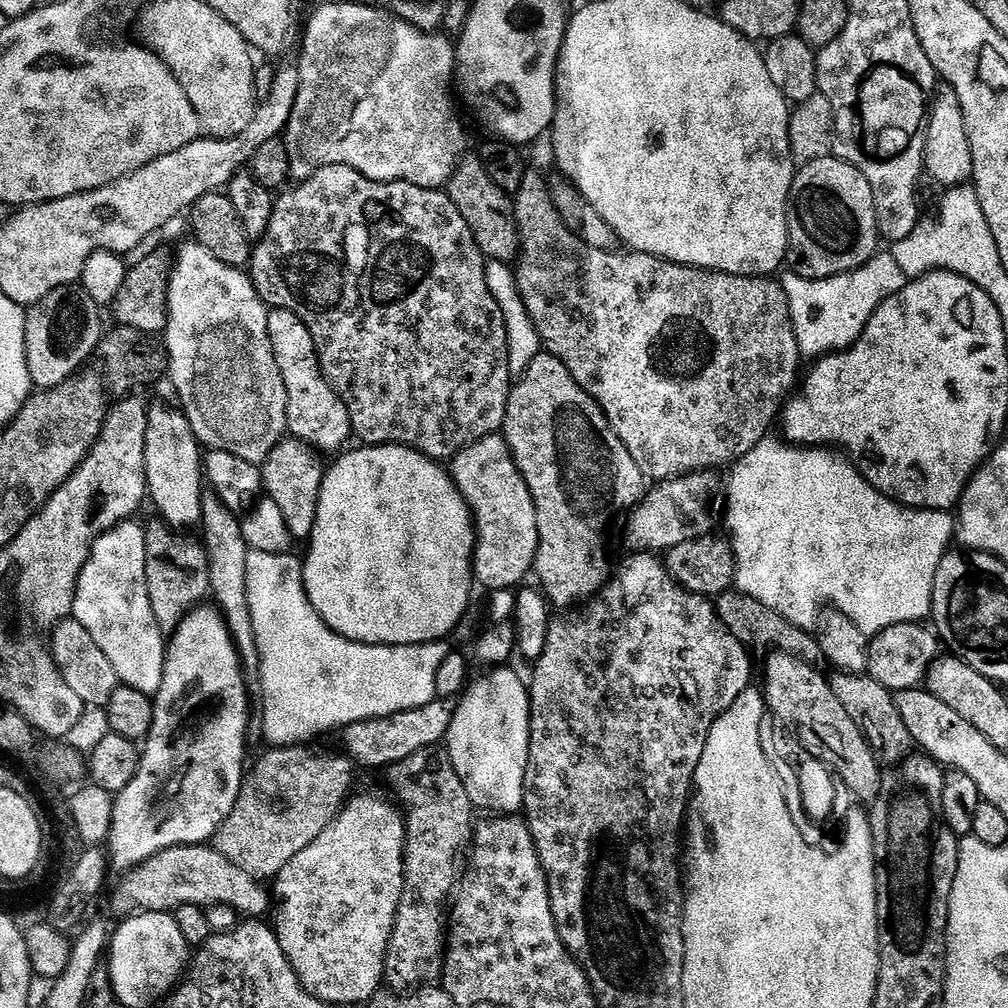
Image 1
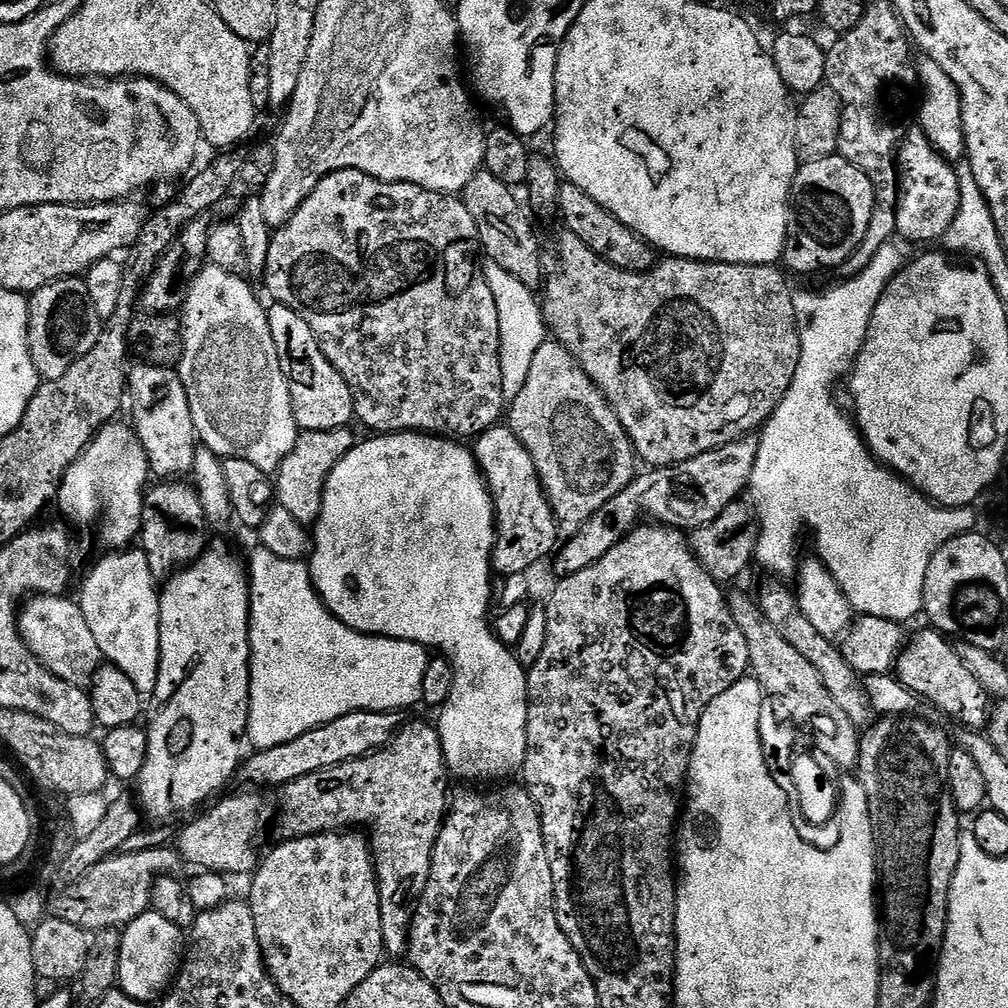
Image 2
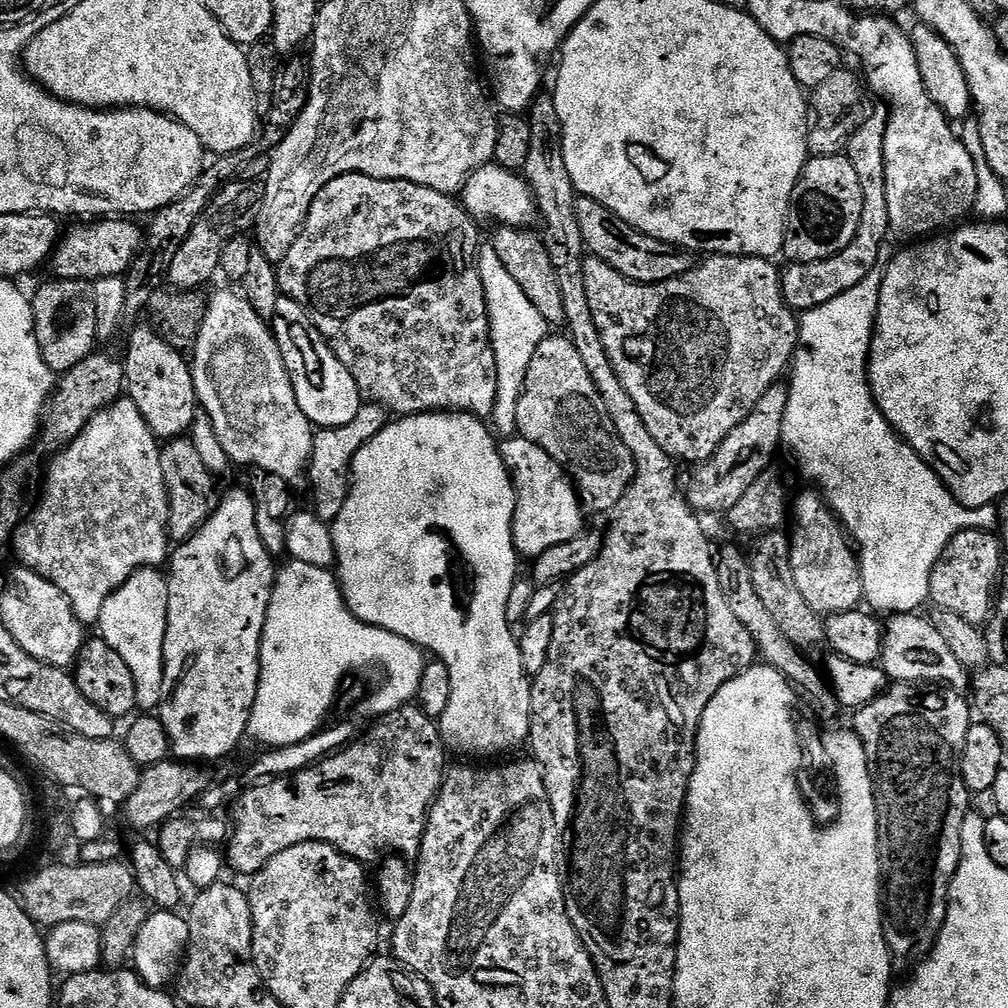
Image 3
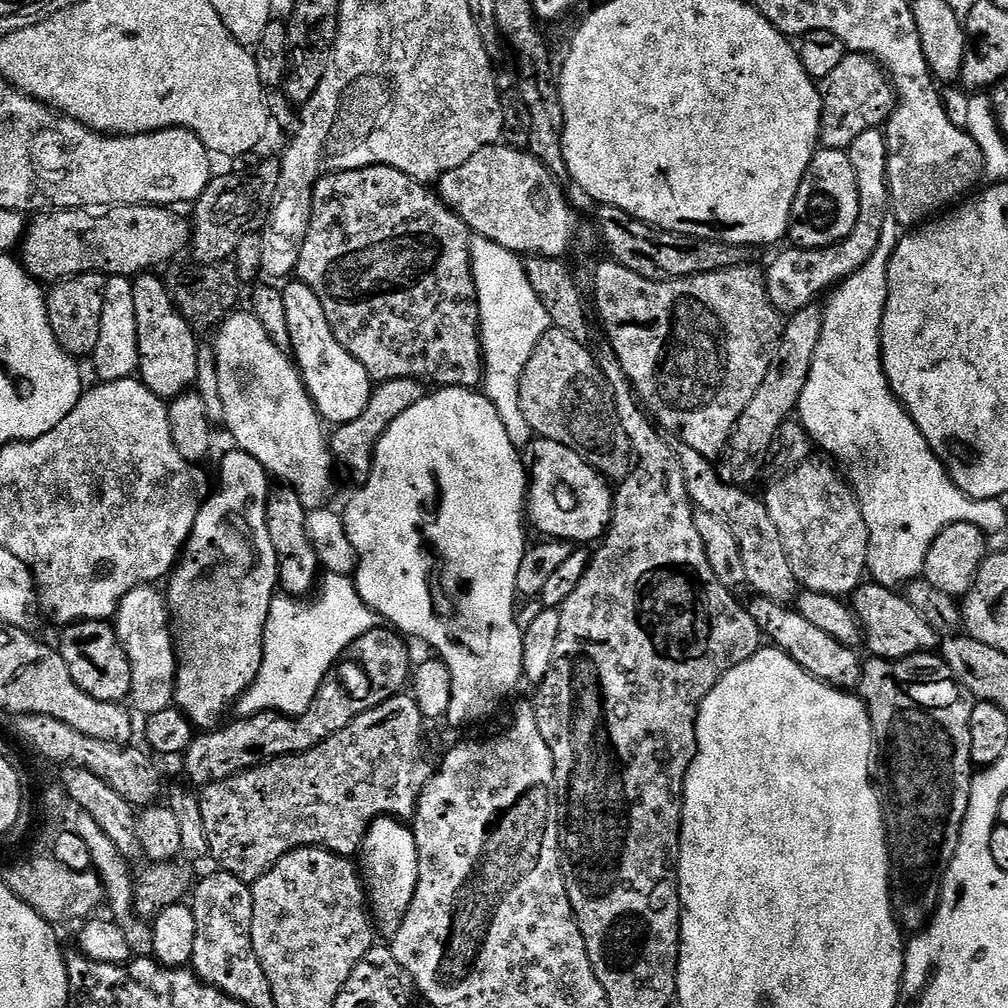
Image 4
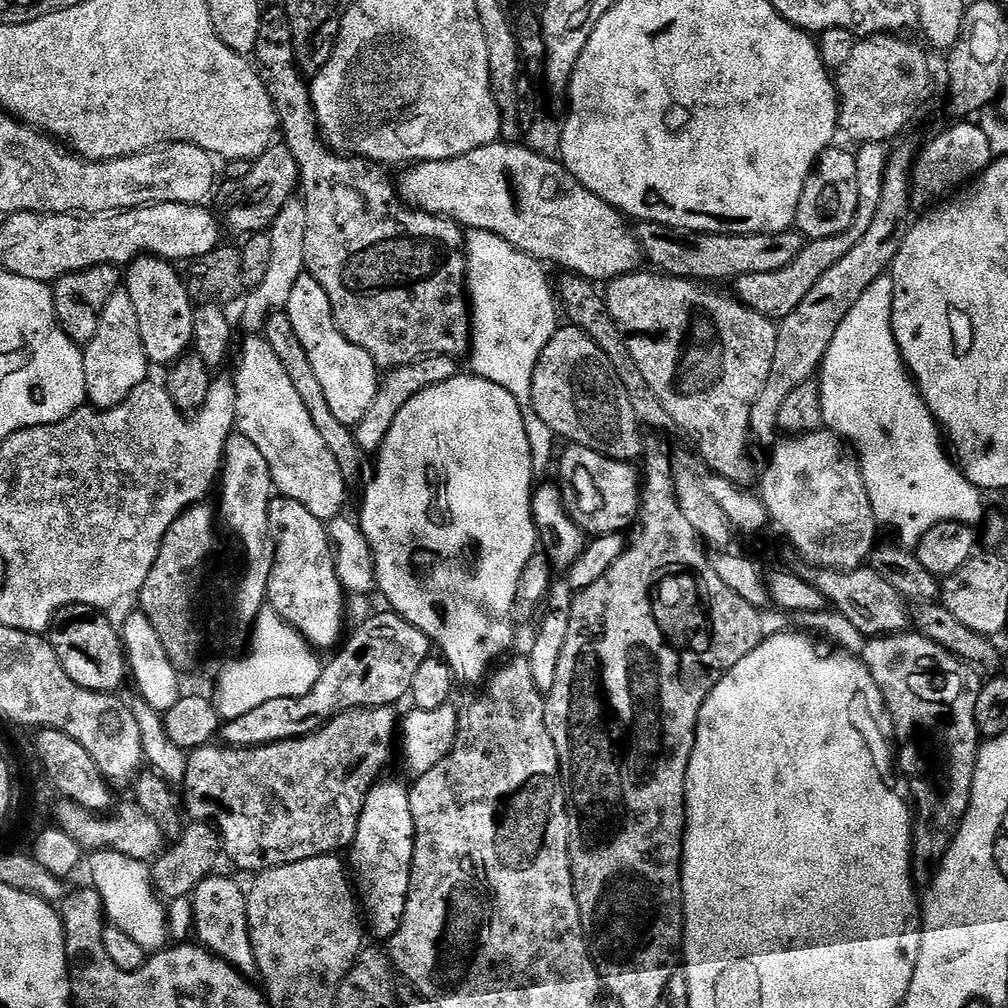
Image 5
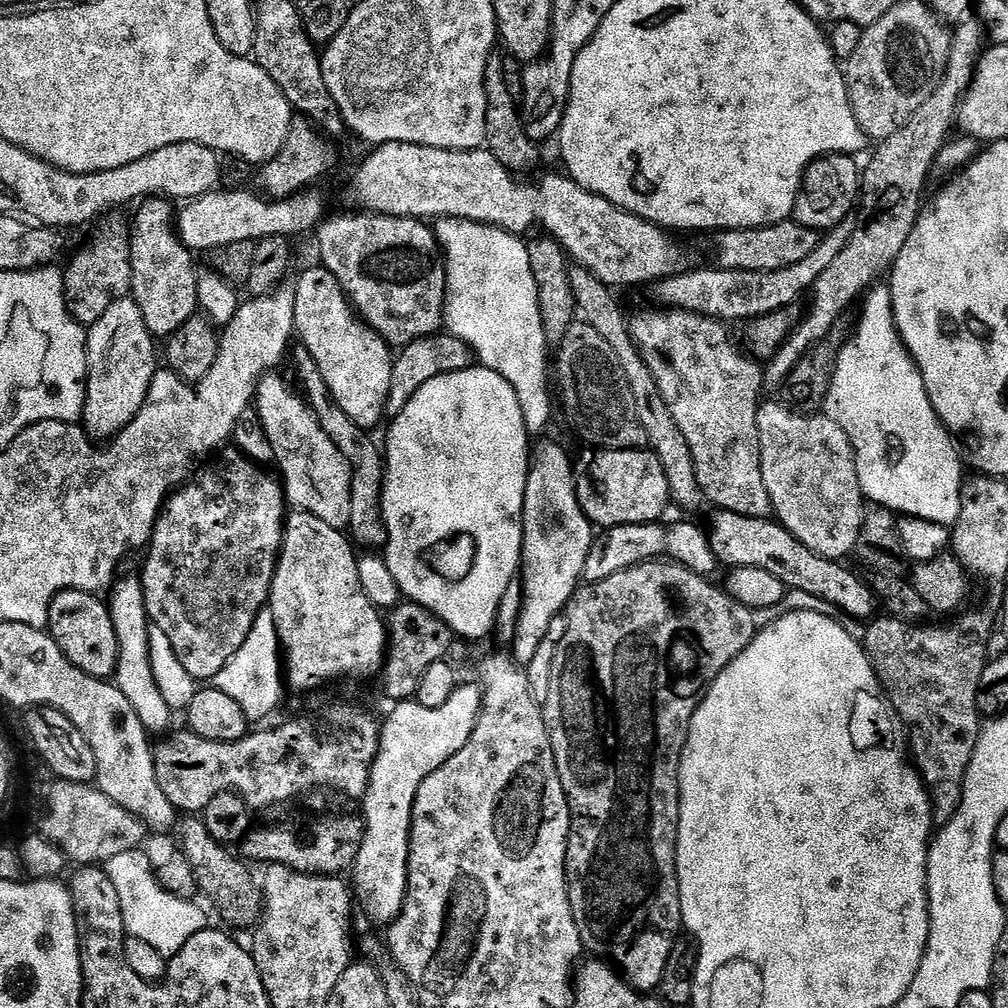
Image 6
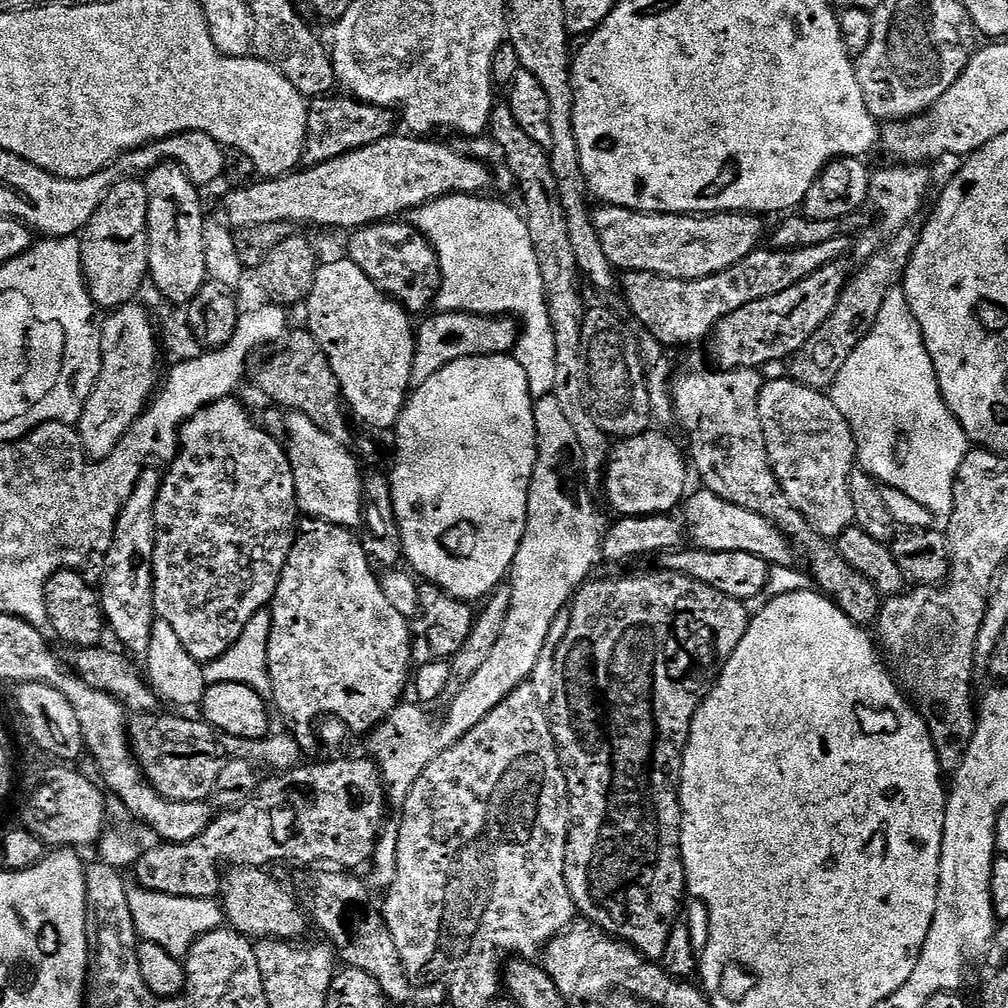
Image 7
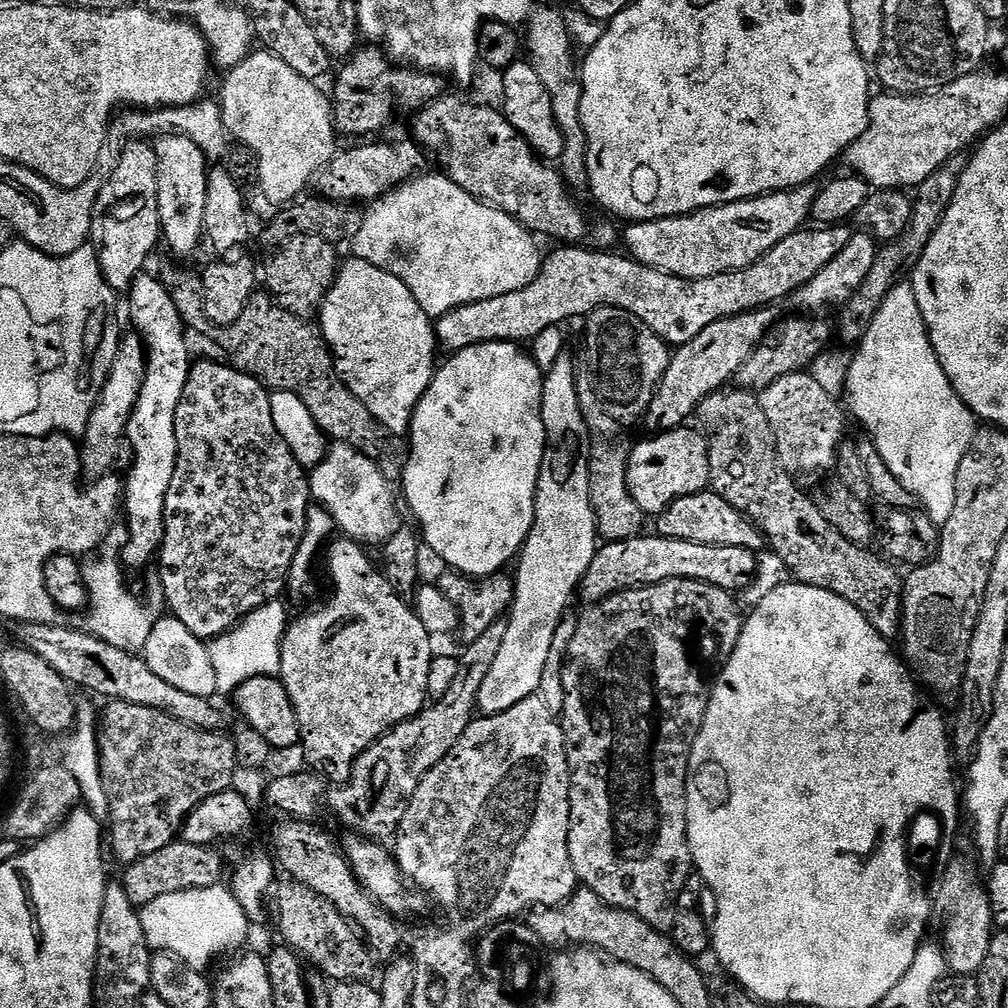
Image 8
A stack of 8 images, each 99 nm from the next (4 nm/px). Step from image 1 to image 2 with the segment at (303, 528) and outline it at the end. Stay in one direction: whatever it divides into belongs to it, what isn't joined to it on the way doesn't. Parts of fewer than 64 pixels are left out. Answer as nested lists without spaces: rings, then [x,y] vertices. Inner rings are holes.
[[[351,427],[313,432],[301,431],[294,450],[286,454],[279,470],[274,474],[274,496],[279,507],[290,510],[294,518],[305,522],[315,521],[319,517],[325,482],[328,481],[334,466],[338,466],[338,462],[342,462],[342,458],[354,447],[352,431]]]

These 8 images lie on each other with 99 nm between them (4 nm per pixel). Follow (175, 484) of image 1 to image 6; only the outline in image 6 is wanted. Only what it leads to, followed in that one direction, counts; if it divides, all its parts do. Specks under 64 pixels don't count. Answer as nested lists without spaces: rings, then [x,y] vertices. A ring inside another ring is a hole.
[[[148,198],[137,208],[140,209],[136,212],[136,225],[133,223],[130,228],[132,238],[132,290],[130,296],[142,310],[142,316],[146,318],[146,324],[153,337],[175,337],[185,322],[198,312],[200,281],[198,271],[196,272],[196,264],[192,261],[194,253],[192,249],[182,243],[174,227],[173,201],[167,198]]]

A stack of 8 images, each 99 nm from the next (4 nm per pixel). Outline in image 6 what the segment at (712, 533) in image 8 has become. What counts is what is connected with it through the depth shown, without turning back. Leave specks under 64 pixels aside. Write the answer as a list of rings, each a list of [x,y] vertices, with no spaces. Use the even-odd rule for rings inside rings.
[[[723,510],[715,514],[710,539],[712,549],[723,565],[726,563],[732,568],[758,566],[762,570],[770,570],[770,574],[777,576],[789,589],[797,588],[816,600],[825,600],[856,620],[868,620],[875,614],[878,597],[871,583],[867,579],[864,581],[858,573],[851,572],[847,563],[814,554],[814,550],[794,538],[794,534],[786,531],[775,519],[750,518]]]

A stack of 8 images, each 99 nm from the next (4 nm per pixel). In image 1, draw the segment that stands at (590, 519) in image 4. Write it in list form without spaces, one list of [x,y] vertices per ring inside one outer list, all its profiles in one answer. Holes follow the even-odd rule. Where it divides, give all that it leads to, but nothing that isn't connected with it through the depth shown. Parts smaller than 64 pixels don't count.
[[[500,434],[482,438],[454,457],[450,475],[474,517],[476,550],[472,570],[475,583],[492,592],[515,589],[515,584],[533,571],[540,535],[534,498],[520,477],[510,446]]]

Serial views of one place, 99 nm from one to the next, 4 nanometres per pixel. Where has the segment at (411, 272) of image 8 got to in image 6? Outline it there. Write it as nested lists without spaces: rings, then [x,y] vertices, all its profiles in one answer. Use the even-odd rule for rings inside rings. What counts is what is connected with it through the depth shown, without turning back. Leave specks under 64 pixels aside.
[[[445,216],[437,219],[434,224],[434,231],[436,237],[440,240],[440,245],[444,250],[448,265],[448,302],[444,305],[444,318],[447,331],[451,335],[459,337],[460,340],[465,340],[467,344],[472,345],[473,349],[475,349],[475,359],[483,367],[502,374],[514,386],[520,405],[522,406],[524,421],[526,422],[529,433],[536,434],[536,432],[542,431],[552,420],[552,392],[548,389],[548,343],[550,343],[550,337],[548,331],[544,328],[544,319],[542,318],[540,298],[538,296],[538,282],[534,280],[534,270],[530,268],[528,244],[525,241],[520,241],[523,239],[517,233],[495,228],[493,224],[479,224],[473,220],[463,220],[462,218],[454,218],[453,216]]]

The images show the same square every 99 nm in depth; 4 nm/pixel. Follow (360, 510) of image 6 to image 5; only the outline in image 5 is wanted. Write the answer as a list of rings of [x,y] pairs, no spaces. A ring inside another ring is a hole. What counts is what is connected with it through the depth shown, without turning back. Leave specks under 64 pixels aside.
[[[287,311],[274,312],[264,324],[262,335],[265,340],[270,342],[270,350],[274,350],[274,354],[278,354],[282,366],[286,366],[286,374],[290,374],[290,382],[298,390],[302,402],[306,402],[306,410],[310,410],[310,418],[314,418],[314,426],[318,426],[318,430],[322,434],[322,442],[326,442],[326,446],[330,446],[330,454],[334,454],[334,458],[340,464],[340,469],[344,471],[344,479],[349,482],[360,479],[363,481],[370,472],[369,457],[358,446],[355,431],[349,425],[340,422],[337,415],[334,414],[334,410],[330,410],[330,402],[326,402],[326,393],[322,390],[317,375],[314,374],[314,365],[310,363],[310,357],[306,355],[302,342],[298,342],[298,334],[290,323]]]

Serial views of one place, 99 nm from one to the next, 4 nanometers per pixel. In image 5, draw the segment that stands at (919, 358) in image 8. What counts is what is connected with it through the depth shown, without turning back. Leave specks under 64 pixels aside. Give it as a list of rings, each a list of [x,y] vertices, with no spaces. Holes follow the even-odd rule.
[[[885,274],[869,286],[858,298],[858,302],[854,302],[846,318],[842,318],[842,326],[838,326],[838,334],[834,334],[834,342],[830,342],[830,350],[826,350],[824,361],[818,369],[818,383],[824,428],[835,432],[854,449],[854,455],[860,462],[862,478],[866,482],[866,494],[877,521],[883,527],[885,524],[886,527],[893,528],[897,536],[895,539],[903,547],[914,550],[919,546],[926,530],[942,522],[958,520],[961,524],[979,525],[986,516],[985,493],[964,477],[955,459],[946,451],[942,429],[920,397],[912,373],[904,365],[892,329],[893,302],[892,278]]]

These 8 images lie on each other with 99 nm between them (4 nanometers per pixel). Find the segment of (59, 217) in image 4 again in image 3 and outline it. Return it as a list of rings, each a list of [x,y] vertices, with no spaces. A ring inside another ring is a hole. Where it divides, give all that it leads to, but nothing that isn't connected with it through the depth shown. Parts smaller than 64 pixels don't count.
[[[100,218],[95,222],[80,222],[77,228],[72,228],[61,235],[56,251],[50,257],[50,265],[57,277],[62,280],[86,280],[95,282],[103,276],[124,276],[142,249],[142,228],[131,224],[128,218]]]

